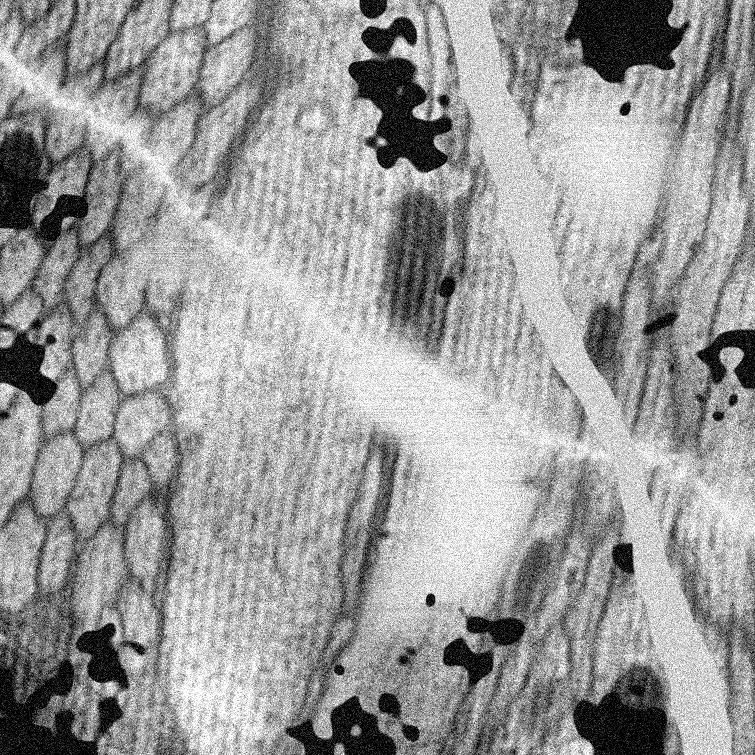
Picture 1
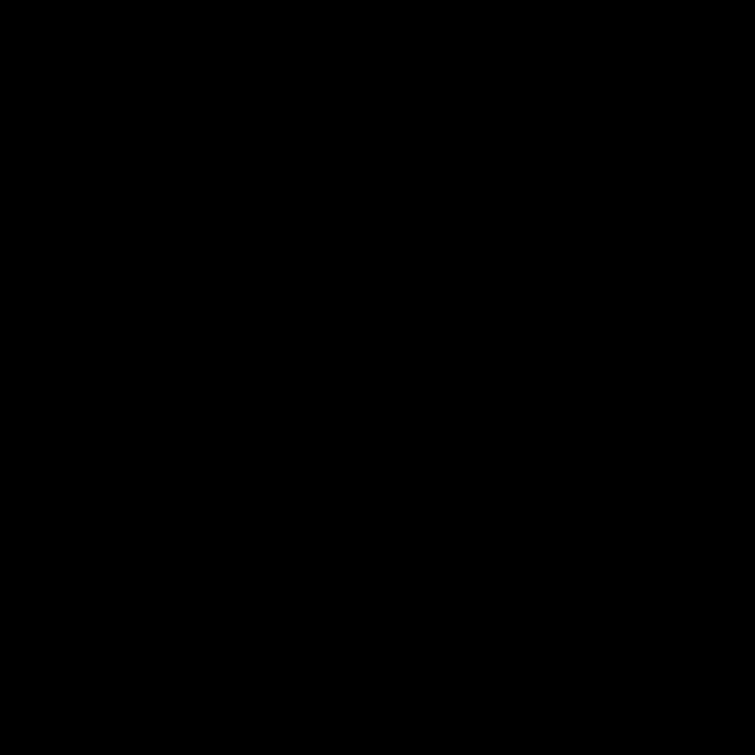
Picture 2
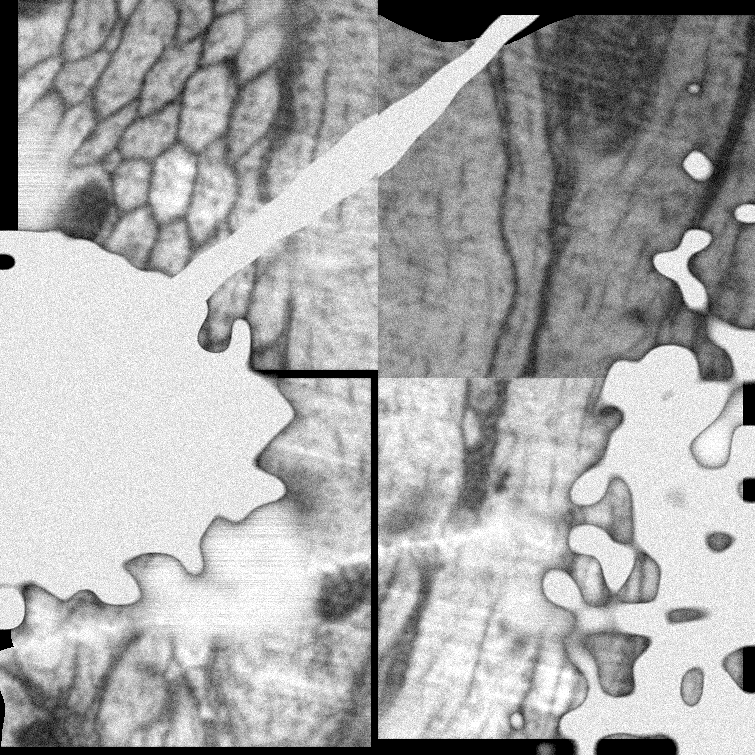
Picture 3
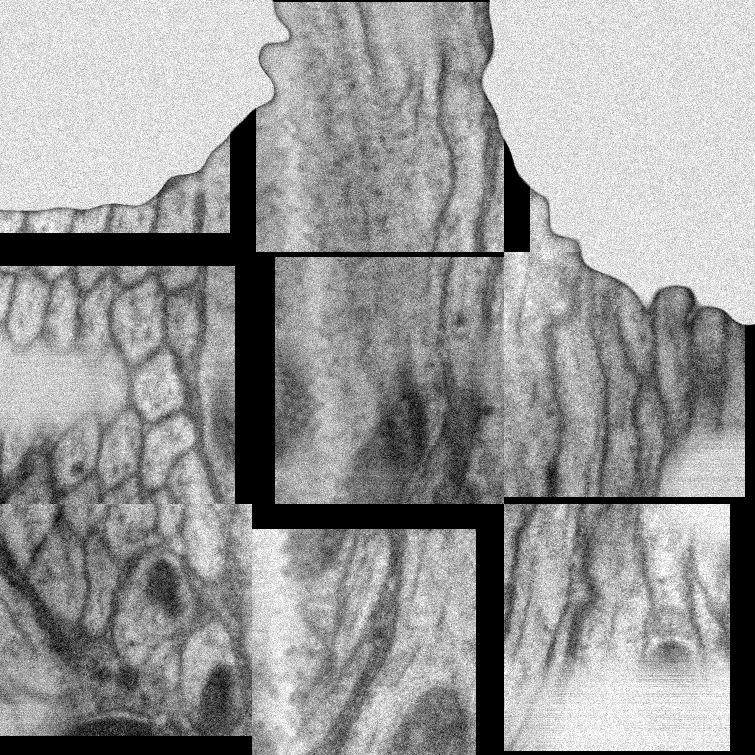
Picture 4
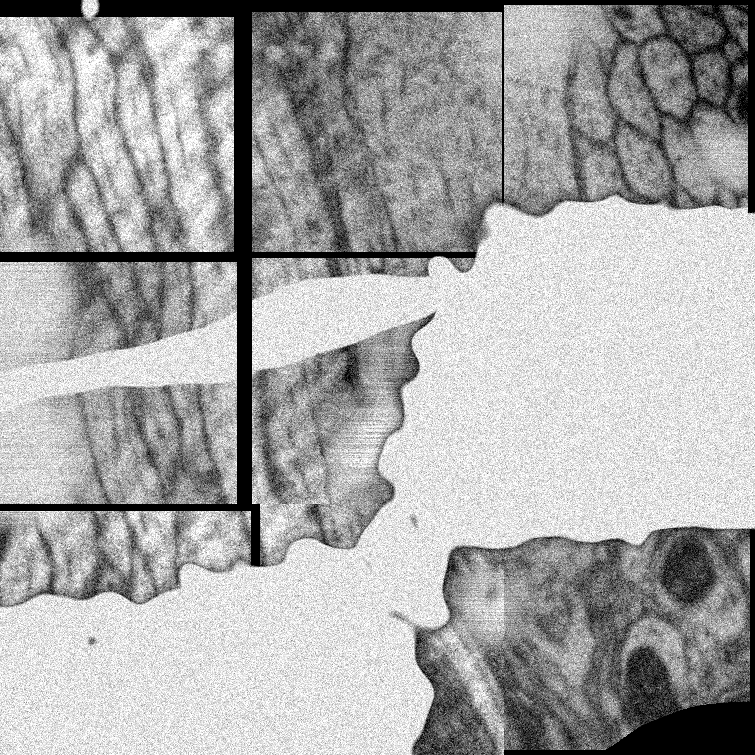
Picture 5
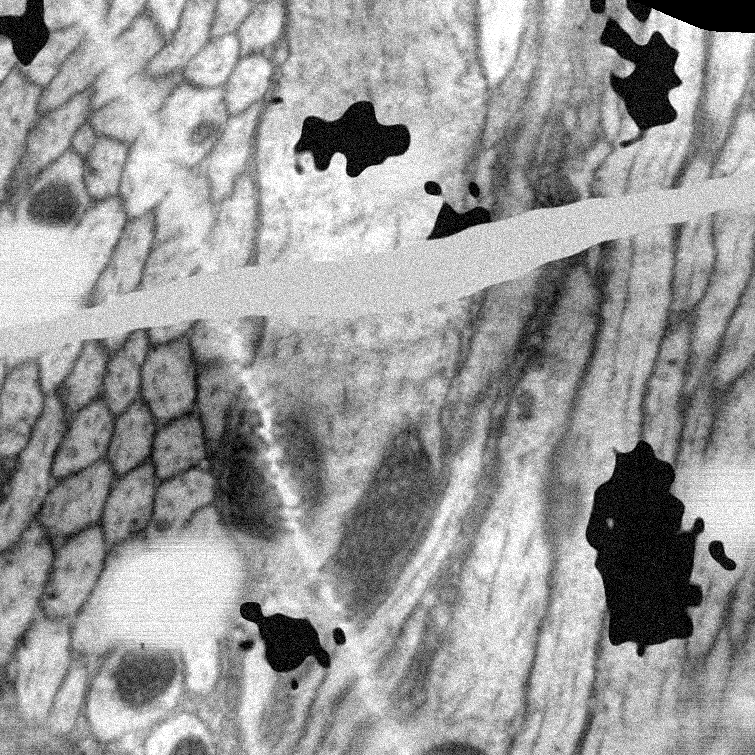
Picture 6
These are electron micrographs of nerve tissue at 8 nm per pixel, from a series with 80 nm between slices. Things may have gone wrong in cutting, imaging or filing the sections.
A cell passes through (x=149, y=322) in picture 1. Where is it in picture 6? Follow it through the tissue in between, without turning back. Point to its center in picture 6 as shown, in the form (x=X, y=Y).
(x=177, y=447)

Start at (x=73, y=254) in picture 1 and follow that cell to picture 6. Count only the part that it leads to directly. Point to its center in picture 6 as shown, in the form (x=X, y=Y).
(x=84, y=383)

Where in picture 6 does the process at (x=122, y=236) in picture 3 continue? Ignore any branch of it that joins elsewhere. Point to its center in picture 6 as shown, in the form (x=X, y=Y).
(x=90, y=246)

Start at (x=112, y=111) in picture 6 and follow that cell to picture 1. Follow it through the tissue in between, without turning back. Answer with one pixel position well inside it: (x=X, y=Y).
(x=112, y=103)

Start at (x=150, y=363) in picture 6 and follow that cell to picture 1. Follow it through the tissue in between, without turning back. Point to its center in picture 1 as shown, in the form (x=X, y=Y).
(x=120, y=287)

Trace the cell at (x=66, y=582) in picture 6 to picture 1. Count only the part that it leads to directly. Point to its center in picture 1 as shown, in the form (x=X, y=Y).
(x=60, y=459)

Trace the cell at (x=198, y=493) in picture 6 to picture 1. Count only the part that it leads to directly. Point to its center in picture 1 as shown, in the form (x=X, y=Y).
(x=140, y=418)

